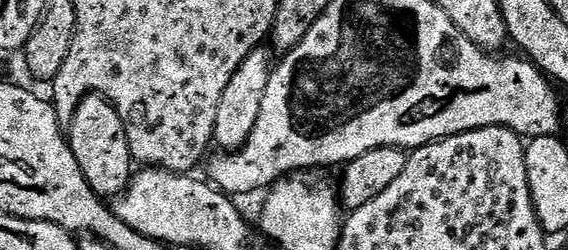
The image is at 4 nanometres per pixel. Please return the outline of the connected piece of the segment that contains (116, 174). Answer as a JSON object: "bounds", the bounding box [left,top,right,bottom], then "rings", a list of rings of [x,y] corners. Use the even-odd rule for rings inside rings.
{"bounds":[67,93,135,199],"rings":[[[87,93],[77,104],[77,110],[67,122],[69,146],[79,163],[79,171],[97,196],[102,199],[116,198],[129,186],[129,179],[135,171],[131,147],[127,143],[125,120],[115,111],[115,107],[101,93]]]}

